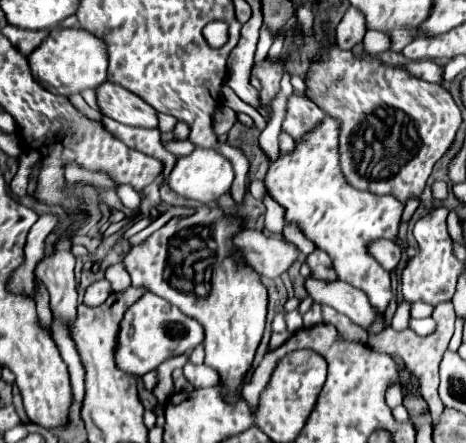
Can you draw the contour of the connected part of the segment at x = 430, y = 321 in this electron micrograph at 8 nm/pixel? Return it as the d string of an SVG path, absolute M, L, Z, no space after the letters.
M434 318L410 320L410 328L414 328L414 330L416 330L416 334L420 334L420 336L428 336L428 334L432 334L432 332L434 332L436 322L434 322Z

